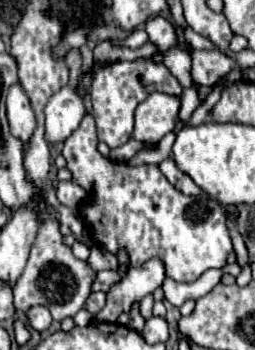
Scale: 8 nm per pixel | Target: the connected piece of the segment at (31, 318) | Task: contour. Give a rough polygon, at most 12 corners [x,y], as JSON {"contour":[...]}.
{"contour":[[32,306],[26,312],[30,328],[48,330],[52,314],[46,306]]}

